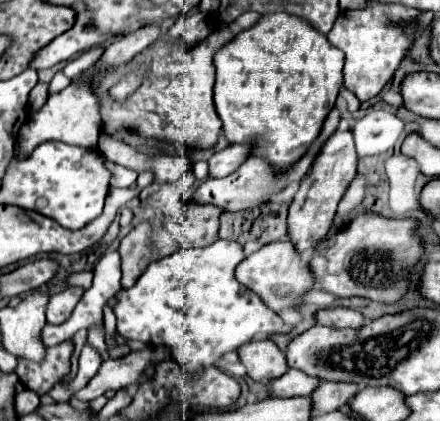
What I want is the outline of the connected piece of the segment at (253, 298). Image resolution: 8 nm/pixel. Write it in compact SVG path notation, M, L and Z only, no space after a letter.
M217 240L205 248L189 248L189 252L177 250L171 256L155 260L141 274L137 284L129 290L121 290L115 294L117 304L113 308L117 316L117 330L121 336L129 340L139 340L143 344L165 344L173 350L173 358L187 370L189 374L211 366L215 354L225 354L237 350L241 344L251 342L255 334L271 336L289 332L291 326L285 324L273 310L269 310L261 298L239 284L233 276L235 266L245 258L241 244L233 240Z

